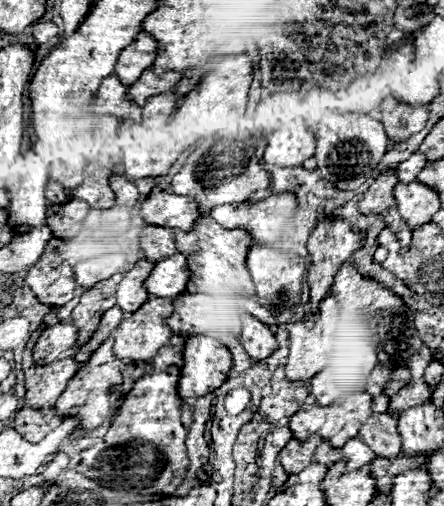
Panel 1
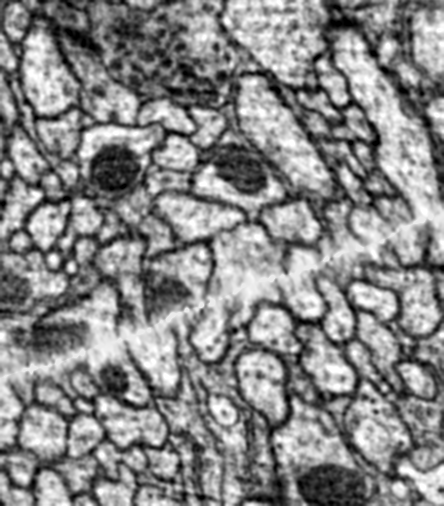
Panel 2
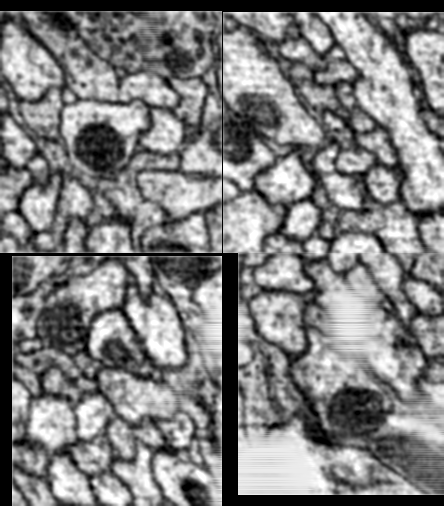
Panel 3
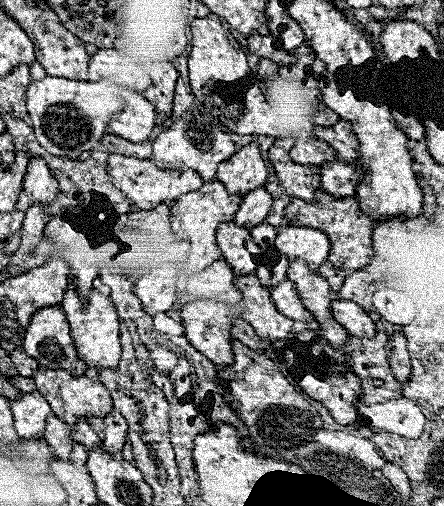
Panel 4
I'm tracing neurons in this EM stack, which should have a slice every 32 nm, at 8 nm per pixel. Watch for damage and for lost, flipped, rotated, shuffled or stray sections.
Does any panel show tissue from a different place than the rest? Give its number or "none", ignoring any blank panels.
none

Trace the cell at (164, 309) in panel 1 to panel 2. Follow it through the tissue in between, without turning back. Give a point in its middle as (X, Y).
(324, 362)

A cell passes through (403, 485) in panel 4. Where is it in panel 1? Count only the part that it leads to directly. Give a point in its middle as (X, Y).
(23, 505)

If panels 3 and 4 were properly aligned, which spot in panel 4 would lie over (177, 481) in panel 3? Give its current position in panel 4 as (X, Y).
(108, 480)

